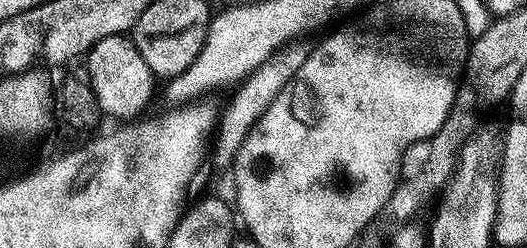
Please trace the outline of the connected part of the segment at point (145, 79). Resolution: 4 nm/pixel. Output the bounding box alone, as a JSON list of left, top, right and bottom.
[85,34,156,117]

